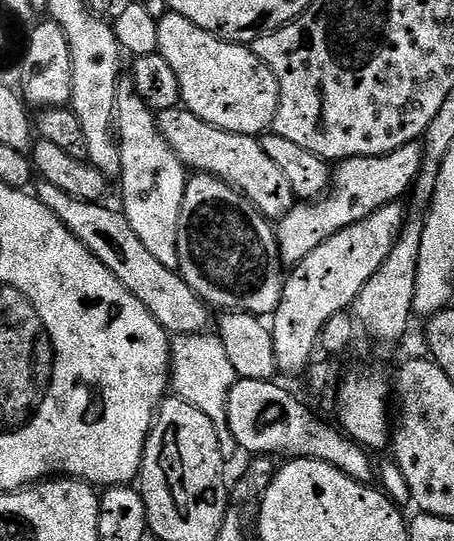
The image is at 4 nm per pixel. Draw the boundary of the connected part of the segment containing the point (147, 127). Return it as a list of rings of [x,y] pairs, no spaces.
[[[127,80],[120,81],[119,84],[115,125],[123,169],[121,212],[129,220],[129,224],[133,224],[133,232],[137,232],[147,251],[156,260],[161,260],[165,268],[178,270],[177,228],[181,224],[181,204],[185,200],[189,171],[159,131],[156,111],[147,107],[134,85]]]

